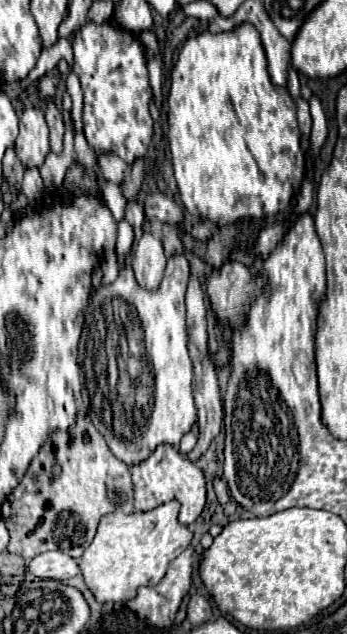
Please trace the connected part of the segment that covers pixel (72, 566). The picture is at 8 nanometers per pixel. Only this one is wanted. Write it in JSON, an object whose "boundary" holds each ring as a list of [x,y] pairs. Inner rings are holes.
{"boundary":[[[45,551],[31,559],[31,563],[27,565],[27,571],[39,579],[67,581],[79,573],[79,567],[73,557],[61,551]]]}

